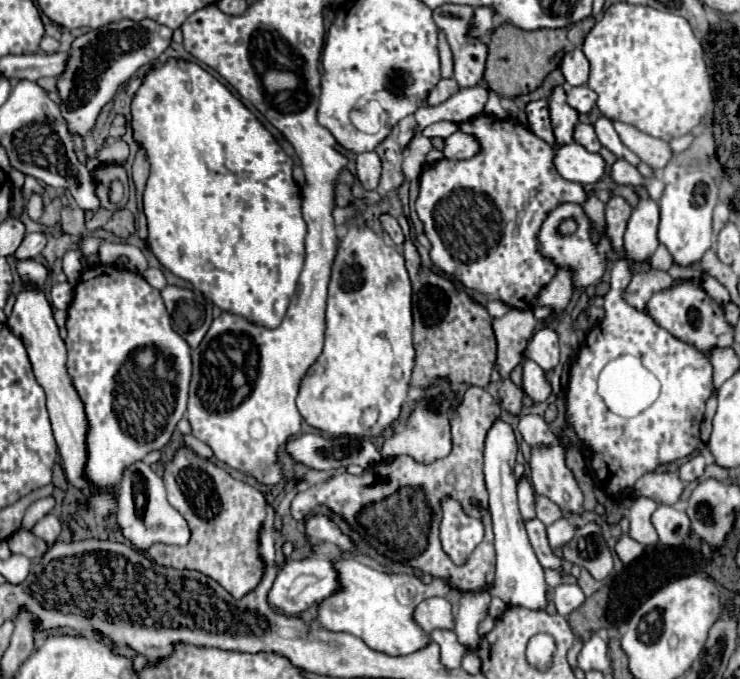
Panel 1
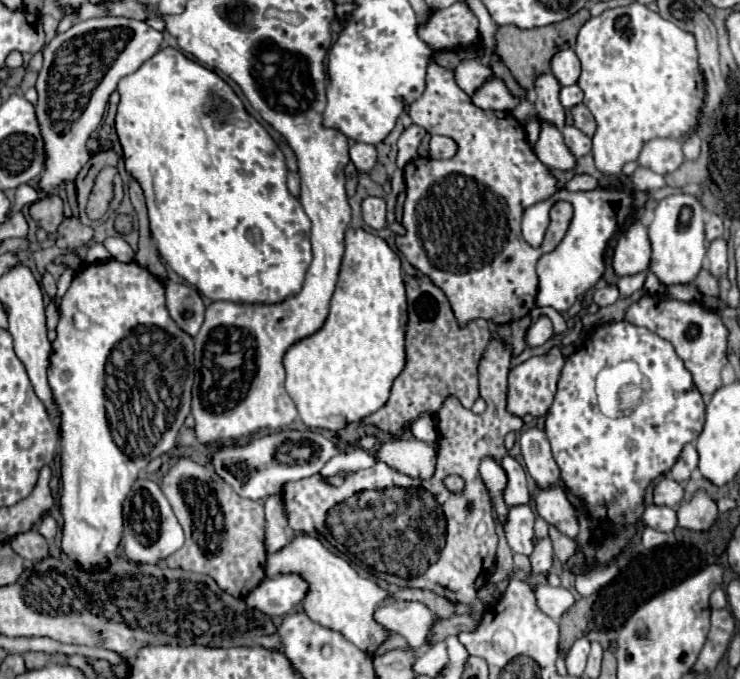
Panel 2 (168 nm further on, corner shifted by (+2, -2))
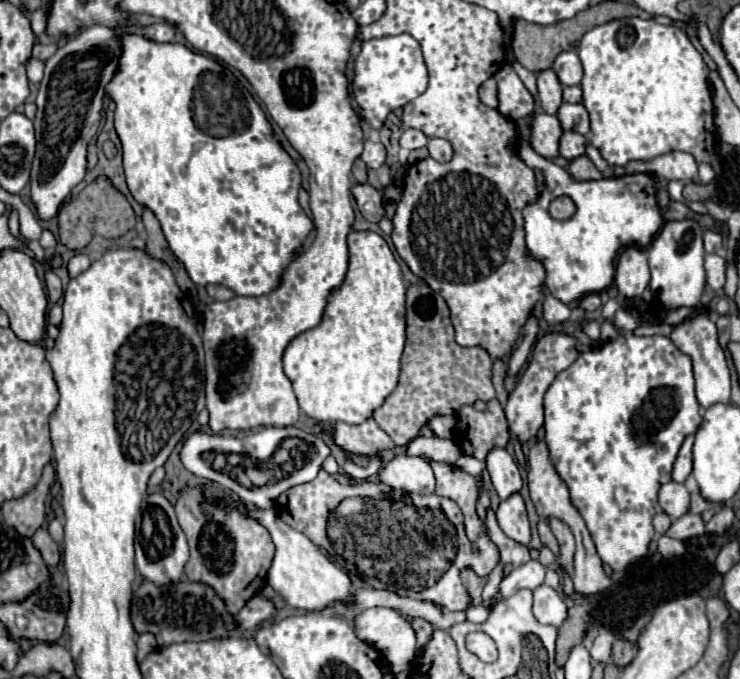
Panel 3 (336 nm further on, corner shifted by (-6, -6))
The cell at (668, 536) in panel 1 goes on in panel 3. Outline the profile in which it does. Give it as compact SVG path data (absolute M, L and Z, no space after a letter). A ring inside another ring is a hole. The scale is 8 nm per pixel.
M659 510L659 512L655 514L655 518L653 518L653 528L655 528L655 532L657 532L657 534L665 534L669 526L671 526L671 518L669 518L665 512Z

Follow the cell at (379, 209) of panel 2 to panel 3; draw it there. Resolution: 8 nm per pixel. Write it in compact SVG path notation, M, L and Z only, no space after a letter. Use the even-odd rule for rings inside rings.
M353 184L351 192L357 200L359 212L369 220L369 222L379 222L385 214L383 204L381 204L381 194L369 186L369 184Z

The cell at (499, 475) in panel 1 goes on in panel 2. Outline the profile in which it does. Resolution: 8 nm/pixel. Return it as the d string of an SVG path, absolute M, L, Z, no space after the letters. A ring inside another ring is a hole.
M487 456L483 462L481 462L481 468L479 468L479 476L487 488L487 494L489 494L489 500L495 508L495 514L499 518L501 524L507 522L507 514L509 514L509 506L503 502L503 490L507 488L507 474L503 470L503 466L499 466L499 460Z

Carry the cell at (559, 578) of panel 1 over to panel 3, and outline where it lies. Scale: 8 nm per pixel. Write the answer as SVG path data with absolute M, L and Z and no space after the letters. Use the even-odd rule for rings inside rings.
M487 508L487 534L489 534L489 538L493 540L493 544L497 546L499 554L501 554L501 560L503 560L505 564L521 566L521 564L525 564L525 562L529 560L529 548L523 546L523 544L517 544L515 540L507 538L507 536L501 532L493 508Z

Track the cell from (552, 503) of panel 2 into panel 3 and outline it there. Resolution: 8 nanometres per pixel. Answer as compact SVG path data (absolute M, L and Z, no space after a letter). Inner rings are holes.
M551 518L549 520L549 526L559 542L559 566L569 574L573 576L573 552L575 552L575 540L573 540L573 534L569 530L567 524L563 524L561 520L555 520Z

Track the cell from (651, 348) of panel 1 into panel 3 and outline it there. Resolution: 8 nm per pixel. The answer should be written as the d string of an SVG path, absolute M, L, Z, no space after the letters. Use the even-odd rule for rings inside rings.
M619 334L615 340L607 342L605 346L589 350L589 352L583 352L567 370L559 372L557 378L553 380L553 384L547 388L547 392L543 396L543 406L545 406L545 424L543 424L543 428L545 428L545 444L549 448L551 464L555 466L555 472L559 474L559 478L565 482L565 486L569 490L571 504L579 510L581 518L585 520L601 560L605 564L609 564L615 572L617 570L625 570L633 562L637 562L637 560L647 556L649 542L655 536L651 520L653 520L655 510L657 510L657 492L659 492L659 488L663 484L667 484L671 480L671 468L673 468L675 456L677 456L685 436L687 434L695 434L699 424L701 424L699 404L697 404L697 398L695 398L695 380L693 380L693 370L691 370L691 358L687 354L683 354L671 342L671 338L667 338L667 336Z

